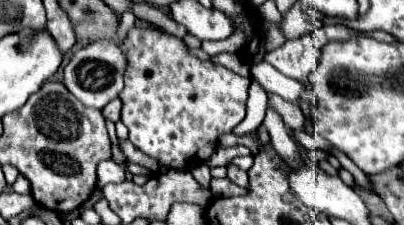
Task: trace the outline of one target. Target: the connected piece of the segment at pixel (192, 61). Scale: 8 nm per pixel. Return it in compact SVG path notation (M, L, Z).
M134 25L120 41L122 53L126 53L128 61L124 69L126 89L120 93L122 99L120 121L128 127L130 141L142 153L156 159L166 169L192 171L196 165L206 163L218 147L218 137L230 133L244 119L250 79L244 79L234 71L212 61L200 61L196 55L190 53L188 45L182 39L174 37L172 33L156 25L150 27Z

